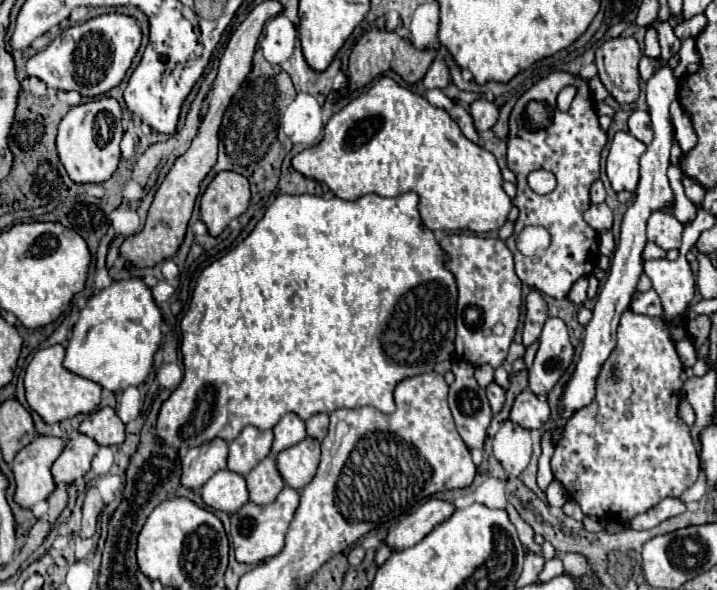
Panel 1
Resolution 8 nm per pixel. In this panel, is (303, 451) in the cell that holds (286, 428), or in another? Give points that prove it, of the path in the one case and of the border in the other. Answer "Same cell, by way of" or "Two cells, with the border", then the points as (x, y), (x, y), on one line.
Two cells, with the border (275, 457), (282, 450), (298, 444), (298, 442), (301, 442), (309, 435)

